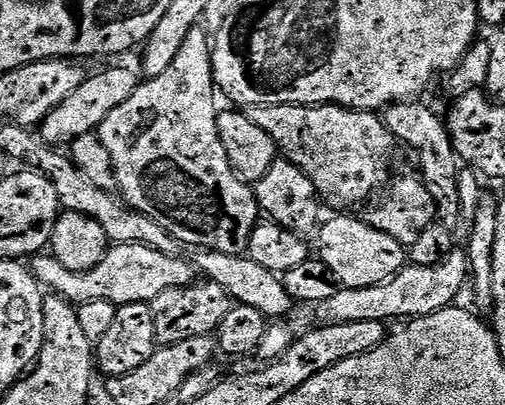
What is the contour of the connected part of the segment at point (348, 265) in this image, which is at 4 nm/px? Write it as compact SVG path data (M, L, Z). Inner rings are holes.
M332 219L323 224L319 232L322 258L338 276L341 288L373 287L400 274L409 262L409 252L394 237L374 229L367 221L356 219Z

